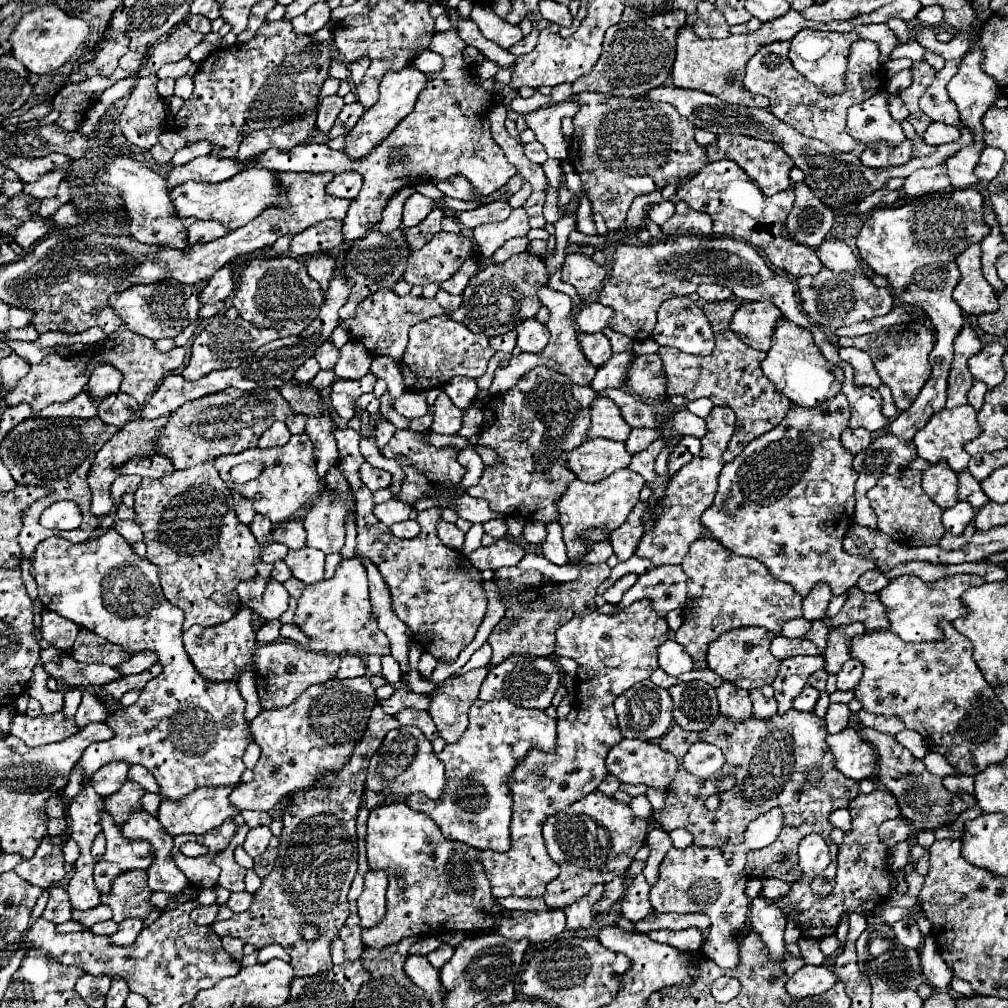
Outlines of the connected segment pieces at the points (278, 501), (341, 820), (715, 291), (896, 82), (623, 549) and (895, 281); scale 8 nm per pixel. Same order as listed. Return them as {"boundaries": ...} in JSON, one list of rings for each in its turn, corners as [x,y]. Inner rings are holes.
{"boundaries":[[[[296,434],[290,438],[290,442],[286,446],[274,446],[274,448],[250,448],[244,450],[240,454],[230,454],[230,456],[218,456],[214,460],[216,470],[220,472],[220,478],[228,484],[230,490],[240,492],[242,496],[246,496],[254,510],[266,518],[270,518],[270,522],[274,526],[288,522],[294,512],[298,508],[302,508],[312,496],[316,496],[322,490],[320,484],[320,476],[316,472],[316,458],[314,458],[314,442],[308,438],[308,434]],[[250,460],[260,460],[264,462],[264,470],[260,472],[260,476],[256,480],[250,480],[246,484],[234,484],[228,476],[230,468],[242,462],[250,462]]],[[[380,704],[374,706],[368,728],[364,738],[360,740],[358,748],[354,750],[354,754],[350,756],[348,764],[338,772],[338,774],[330,774],[326,776],[320,786],[316,786],[316,790],[304,790],[294,794],[294,802],[290,806],[286,806],[284,814],[282,814],[282,834],[280,834],[280,856],[276,868],[262,878],[262,886],[254,892],[254,900],[252,906],[246,912],[234,914],[230,920],[222,920],[222,922],[214,922],[212,928],[214,932],[222,938],[222,936],[234,936],[244,940],[246,944],[252,944],[256,948],[264,948],[268,944],[280,944],[292,958],[292,968],[298,976],[308,976],[308,974],[318,974],[324,970],[332,968],[332,958],[330,958],[330,946],[334,942],[334,938],[338,938],[340,928],[344,926],[346,918],[348,918],[348,888],[356,876],[356,868],[358,868],[358,840],[356,840],[356,814],[362,802],[362,792],[364,792],[364,780],[366,780],[366,768],[368,768],[368,760],[370,756],[378,750],[378,746],[382,744],[384,736],[394,730],[400,728],[396,716],[390,716],[382,710]],[[302,924],[316,924],[320,928],[320,936],[314,942],[304,942],[300,936],[300,926]]],[[[702,284],[702,286],[698,286],[698,296],[704,300],[726,300],[732,296],[732,292],[726,286]]],[[[902,70],[902,72],[898,72],[896,76],[892,76],[892,78],[888,80],[886,90],[888,90],[890,94],[898,94],[900,90],[904,90],[904,88],[910,86],[910,84],[912,84],[912,74],[910,74],[910,70]]],[[[638,502],[636,510],[630,514],[630,518],[610,534],[610,542],[614,546],[614,554],[618,556],[618,560],[628,560],[634,550],[636,550],[636,544],[640,542],[642,538],[642,514],[646,512],[646,502]]],[[[974,188],[926,194],[898,208],[876,208],[858,234],[860,258],[876,274],[890,280],[894,296],[904,304],[922,308],[936,328],[936,346],[930,354],[932,376],[912,406],[890,422],[890,434],[912,440],[914,434],[926,426],[930,416],[946,404],[946,382],[954,360],[954,338],[964,324],[962,310],[952,298],[952,290],[960,280],[956,256],[970,244],[982,242],[986,234],[990,234],[990,226],[984,222],[984,198]]]]}

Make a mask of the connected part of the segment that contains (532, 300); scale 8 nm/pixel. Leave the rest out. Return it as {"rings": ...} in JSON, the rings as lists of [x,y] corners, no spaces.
{"rings":[[[530,252],[516,254],[508,258],[504,264],[488,264],[474,278],[470,278],[462,298],[462,306],[452,314],[452,320],[462,322],[474,332],[484,336],[498,336],[514,330],[518,322],[526,318],[534,318],[538,308],[542,306],[536,290],[546,282],[546,266],[544,260],[532,256]]]}

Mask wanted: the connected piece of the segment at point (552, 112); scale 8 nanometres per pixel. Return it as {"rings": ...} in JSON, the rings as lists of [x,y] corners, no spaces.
{"rings":[[[570,98],[566,102],[550,104],[532,114],[526,114],[528,128],[532,128],[536,140],[546,146],[550,158],[558,158],[562,162],[568,158],[568,144],[562,144],[560,122],[562,118],[572,118],[576,112],[578,112],[578,100]]]}

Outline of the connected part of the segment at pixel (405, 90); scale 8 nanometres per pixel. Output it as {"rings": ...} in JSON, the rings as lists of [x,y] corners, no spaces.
{"rings":[[[406,66],[402,70],[392,70],[392,72],[386,72],[382,82],[380,82],[380,98],[378,102],[368,108],[364,112],[364,116],[358,120],[358,124],[348,132],[346,136],[346,154],[350,158],[362,158],[366,156],[374,146],[378,146],[396,126],[402,118],[406,118],[412,110],[414,110],[414,104],[422,92],[422,88],[426,86],[428,82],[428,76],[424,72],[420,72],[416,66]]]}

